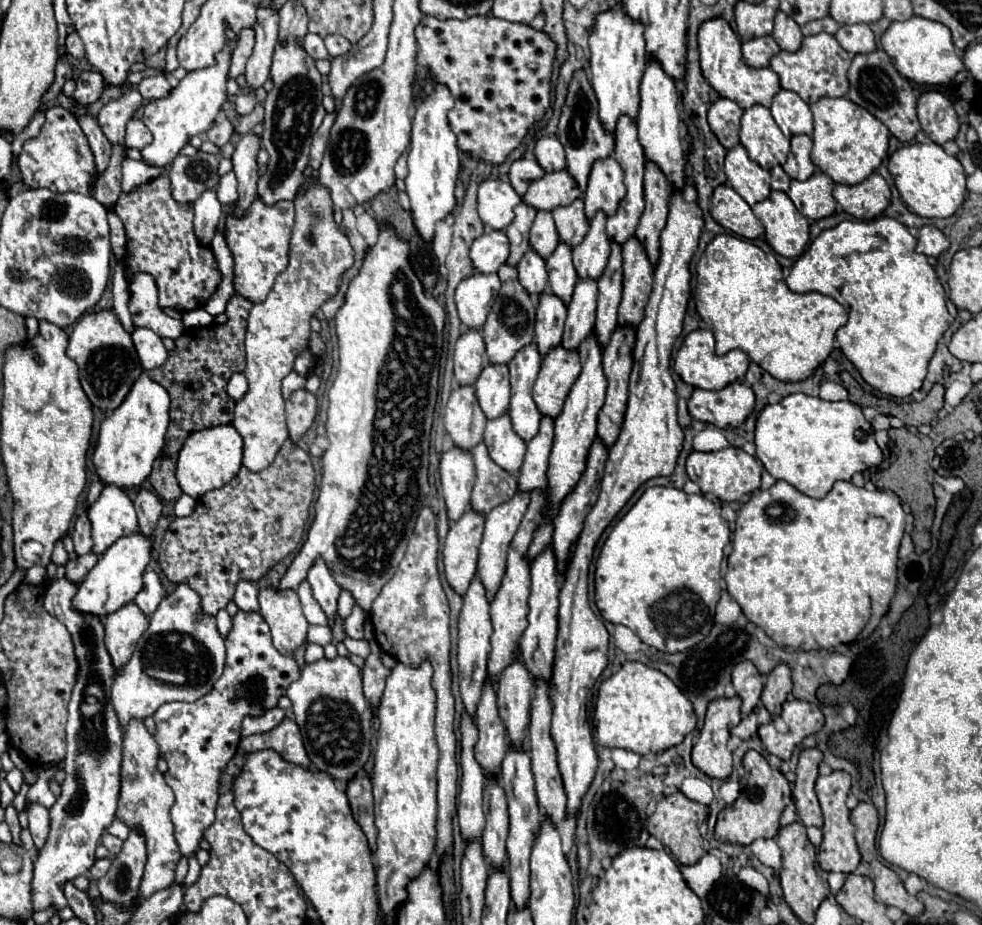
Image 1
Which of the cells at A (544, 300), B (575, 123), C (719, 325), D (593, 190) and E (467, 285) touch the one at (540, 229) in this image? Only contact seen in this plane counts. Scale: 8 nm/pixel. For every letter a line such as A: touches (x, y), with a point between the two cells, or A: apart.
A: apart
B: apart
C: apart
D: apart
E: apart

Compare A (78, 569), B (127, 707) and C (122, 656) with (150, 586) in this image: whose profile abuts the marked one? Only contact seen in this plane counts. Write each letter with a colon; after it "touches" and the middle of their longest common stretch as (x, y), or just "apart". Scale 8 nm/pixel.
A: apart
B: touches (158, 605)
C: touches (140, 609)

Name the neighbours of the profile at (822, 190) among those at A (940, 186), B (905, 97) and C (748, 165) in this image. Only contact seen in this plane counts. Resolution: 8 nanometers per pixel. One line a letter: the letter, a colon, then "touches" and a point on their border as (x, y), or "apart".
A: apart
B: apart
C: apart

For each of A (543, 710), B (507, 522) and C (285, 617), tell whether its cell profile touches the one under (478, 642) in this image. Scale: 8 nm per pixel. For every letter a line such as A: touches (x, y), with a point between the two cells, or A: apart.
A: apart
B: touches (483, 588)
C: apart

